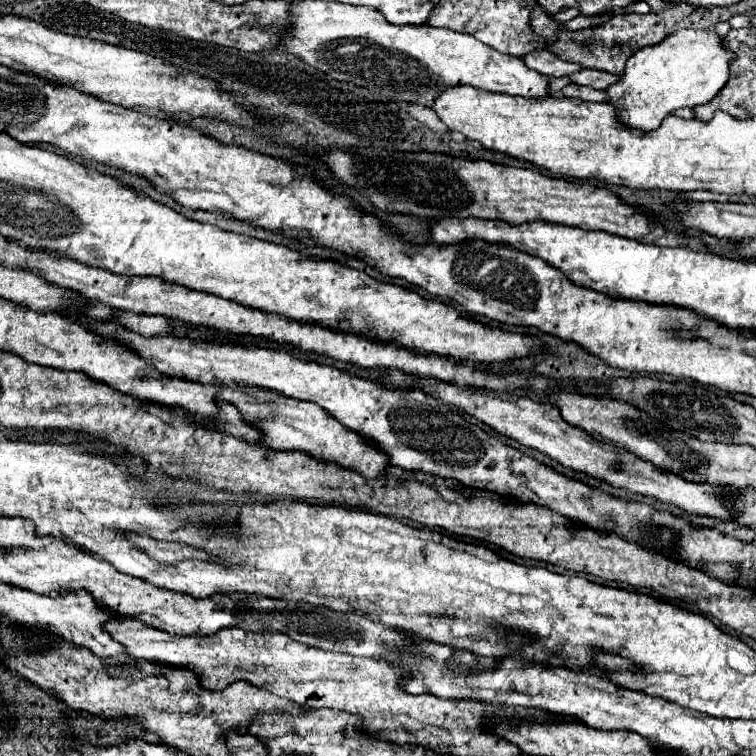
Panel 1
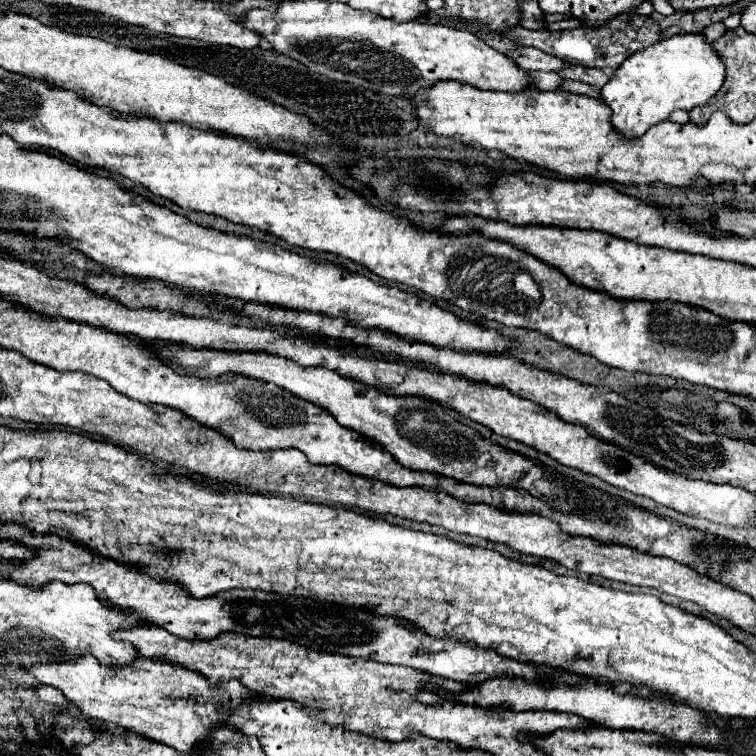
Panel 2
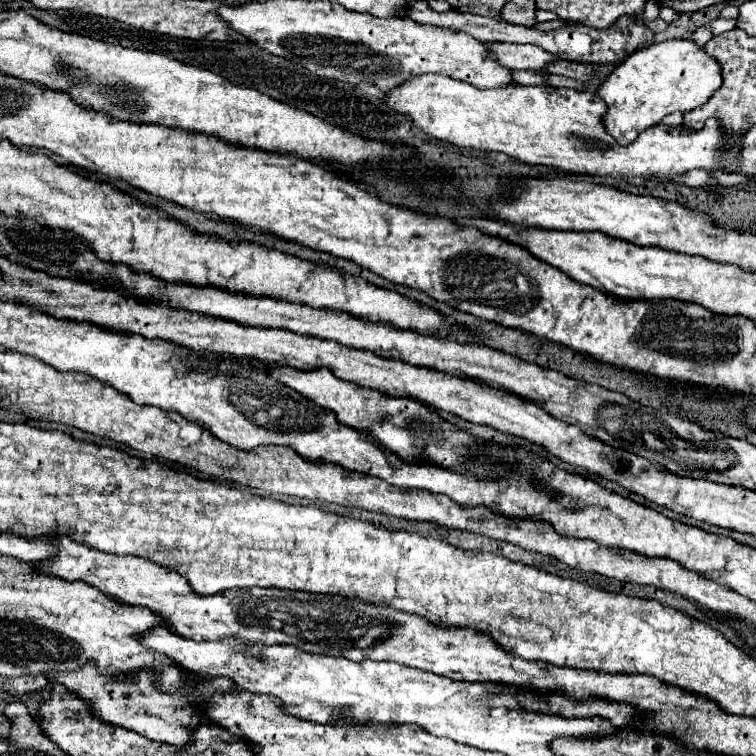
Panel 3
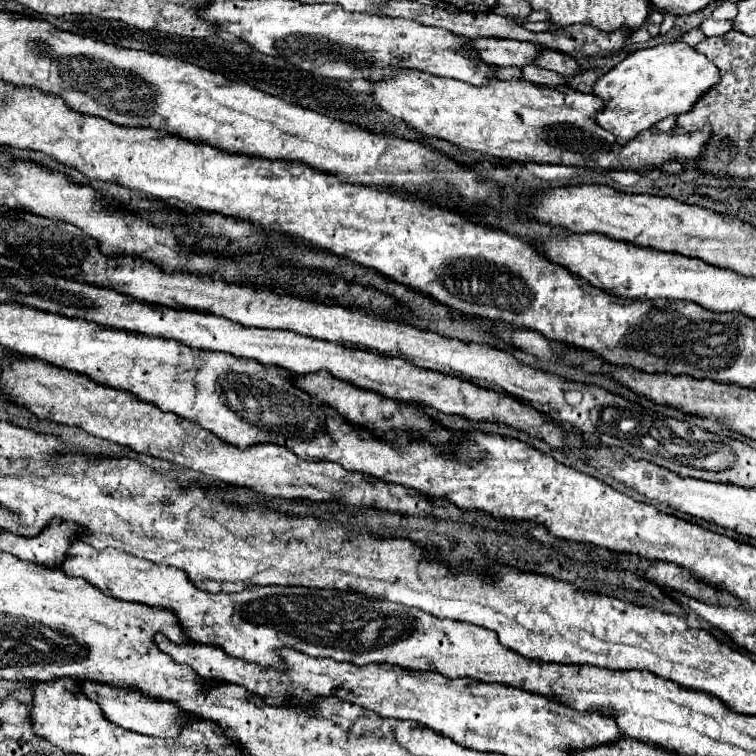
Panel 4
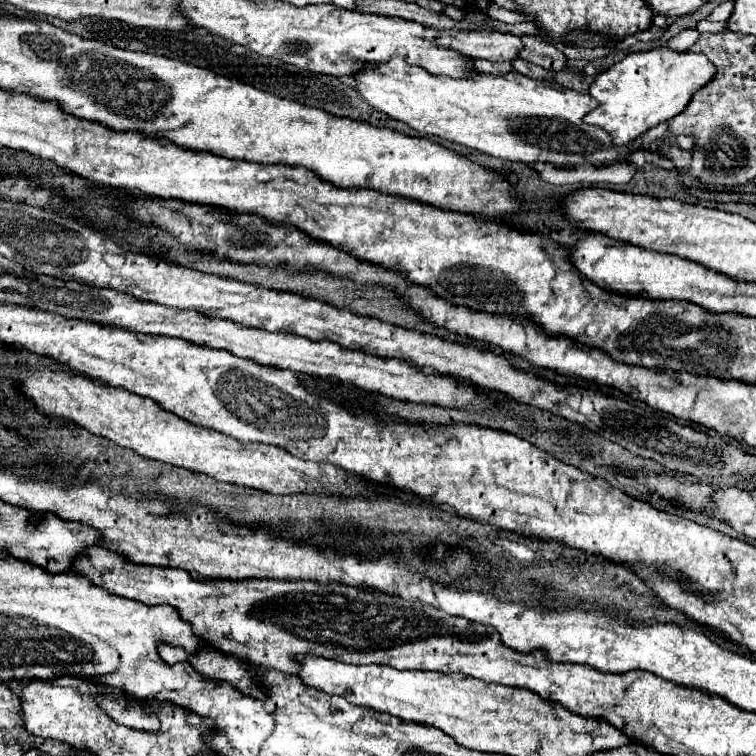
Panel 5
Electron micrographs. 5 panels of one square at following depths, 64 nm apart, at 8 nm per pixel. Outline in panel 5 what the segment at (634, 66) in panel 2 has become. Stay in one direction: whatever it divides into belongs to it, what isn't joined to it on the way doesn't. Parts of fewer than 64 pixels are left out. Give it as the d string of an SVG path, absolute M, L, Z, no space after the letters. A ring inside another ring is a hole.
M668 48L628 54L622 62L614 64L592 82L588 94L598 102L598 106L584 116L584 122L606 130L614 146L628 146L652 126L680 114L692 94L712 76L714 64L704 54L672 52Z

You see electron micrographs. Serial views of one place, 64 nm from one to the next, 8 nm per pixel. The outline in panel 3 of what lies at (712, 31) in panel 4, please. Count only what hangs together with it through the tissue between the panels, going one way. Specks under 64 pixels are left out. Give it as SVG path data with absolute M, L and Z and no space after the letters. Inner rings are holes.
M716 18L716 20L708 22L708 28L712 30L712 34L714 34L714 36L728 32L728 30L732 30L734 26L736 26L736 22L734 22L734 20L724 20L724 18Z

